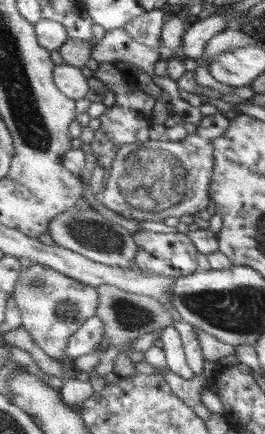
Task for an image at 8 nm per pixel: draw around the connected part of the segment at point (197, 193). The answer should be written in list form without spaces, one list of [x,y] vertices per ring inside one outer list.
[[[204,115],[196,125],[194,136],[180,141],[166,139],[126,143],[114,156],[105,188],[99,195],[101,202],[126,219],[134,221],[163,221],[177,227],[179,217],[204,211],[211,201],[209,194],[214,167],[213,139],[224,136],[231,115]]]

